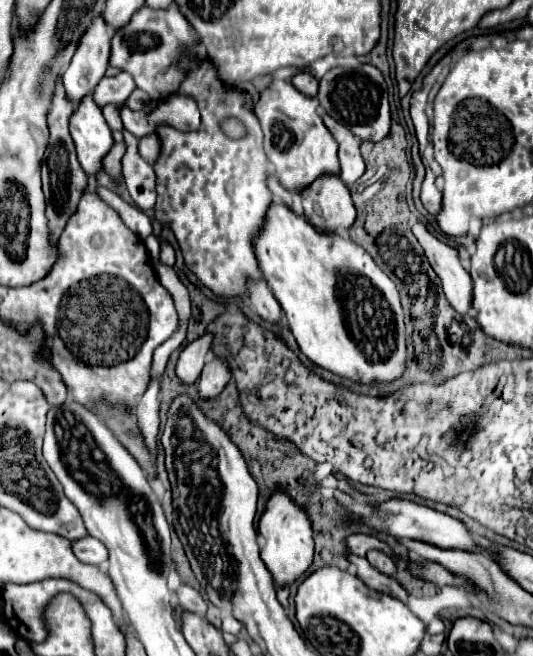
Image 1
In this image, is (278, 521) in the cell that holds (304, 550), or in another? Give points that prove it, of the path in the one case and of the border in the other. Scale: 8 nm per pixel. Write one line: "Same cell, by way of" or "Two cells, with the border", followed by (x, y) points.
Same cell, by way of (287, 539)

